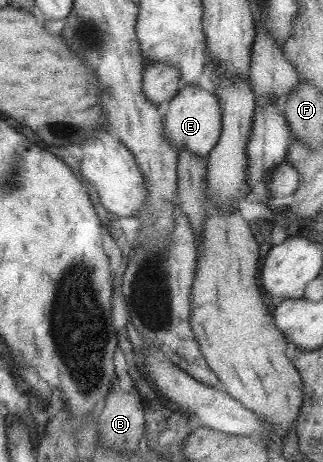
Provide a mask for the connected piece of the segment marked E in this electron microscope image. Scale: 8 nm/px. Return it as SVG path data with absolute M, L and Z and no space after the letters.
M187 85L178 90L168 102L168 108L163 115L163 131L169 143L179 149L187 149L195 157L206 157L215 146L221 130L221 111L217 97L211 91L201 89L196 85Z

